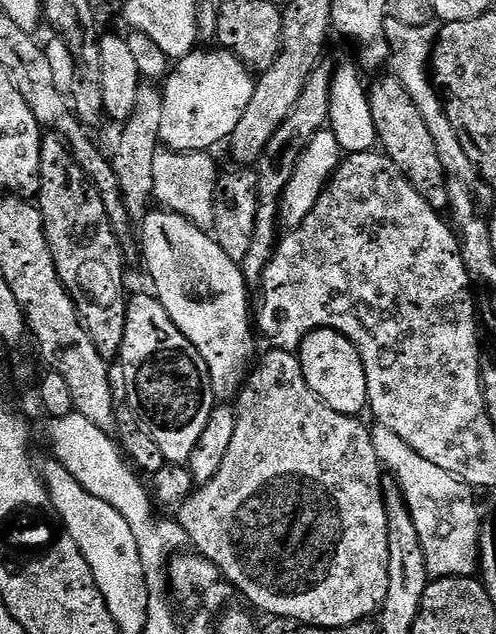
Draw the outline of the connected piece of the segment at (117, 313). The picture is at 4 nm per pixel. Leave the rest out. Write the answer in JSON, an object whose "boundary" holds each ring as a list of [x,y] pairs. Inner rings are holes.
{"boundary":[[[52,133],[46,134],[41,140],[41,179],[35,188],[36,195],[35,206],[40,209],[43,217],[43,229],[47,245],[51,249],[51,257],[55,261],[55,269],[59,273],[59,281],[63,281],[81,323],[87,329],[91,341],[95,341],[95,349],[99,349],[106,361],[116,360],[121,353],[123,329],[127,325],[129,308],[129,299],[125,295],[127,260],[121,252],[121,243],[111,229],[107,209],[103,209],[103,197],[89,180],[87,173],[83,173],[65,140]]]}

